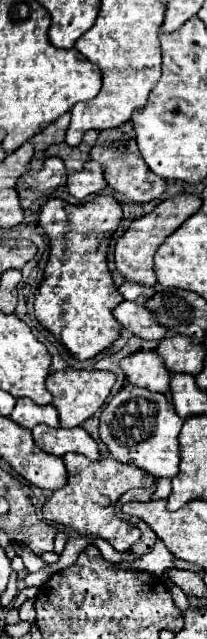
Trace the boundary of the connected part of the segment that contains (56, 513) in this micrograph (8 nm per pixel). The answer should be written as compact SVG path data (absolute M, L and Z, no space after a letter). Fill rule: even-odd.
M66 454L64 464L68 470L68 484L60 490L56 490L50 500L44 504L42 514L44 520L56 522L68 528L74 528L80 534L98 534L100 538L108 540L114 550L126 552L132 548L132 544L140 538L140 530L134 528L130 522L120 520L114 512L116 500L130 488L150 488L154 484L154 478L140 470L138 466L122 464L114 458L100 458L100 460L88 460L80 454ZM102 496L110 498L110 506L102 508Z

